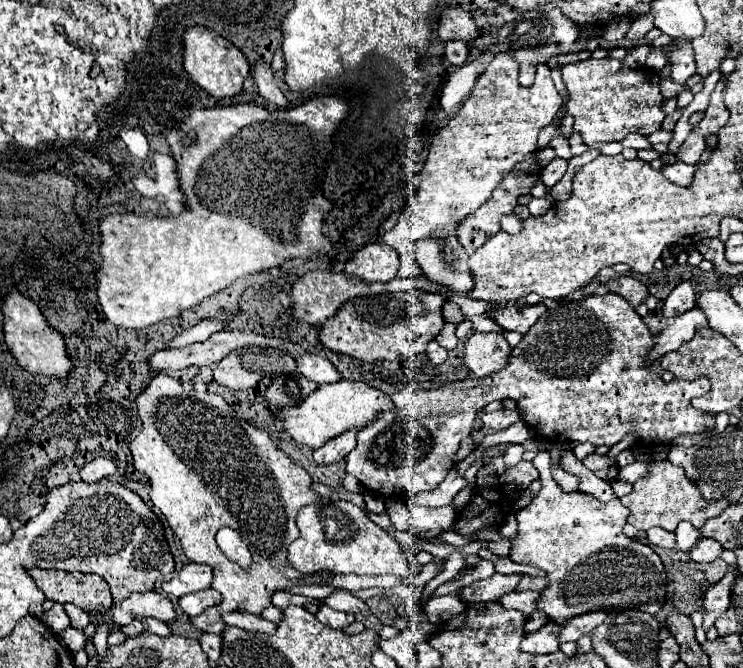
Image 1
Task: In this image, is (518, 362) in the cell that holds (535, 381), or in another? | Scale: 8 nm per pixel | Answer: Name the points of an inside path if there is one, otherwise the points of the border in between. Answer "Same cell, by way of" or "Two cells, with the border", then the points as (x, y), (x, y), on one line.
Same cell, by way of (528, 374)

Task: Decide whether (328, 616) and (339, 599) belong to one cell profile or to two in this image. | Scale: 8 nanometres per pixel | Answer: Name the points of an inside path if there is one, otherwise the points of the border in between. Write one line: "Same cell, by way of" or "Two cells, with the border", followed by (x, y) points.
Two cells, with the border (322, 605), (327, 605), (331, 608), (334, 608), (335, 610), (341, 612), (348, 612), (355, 615)

